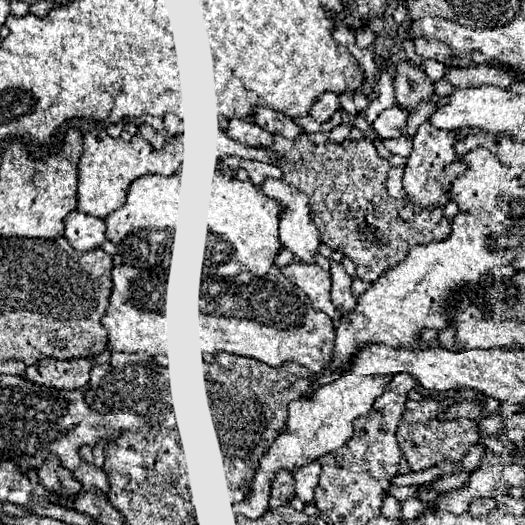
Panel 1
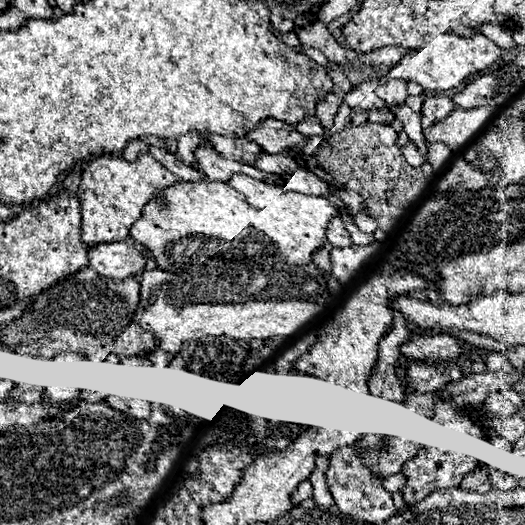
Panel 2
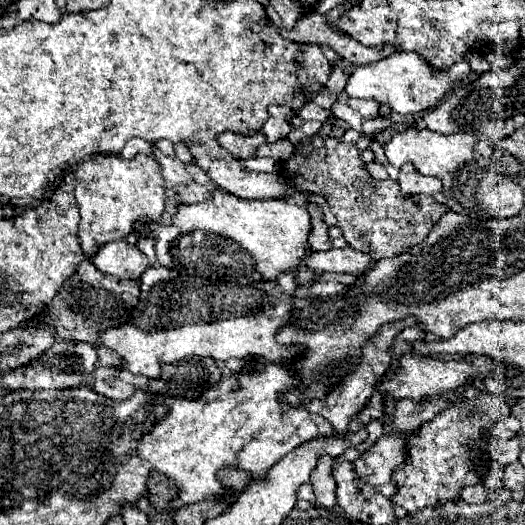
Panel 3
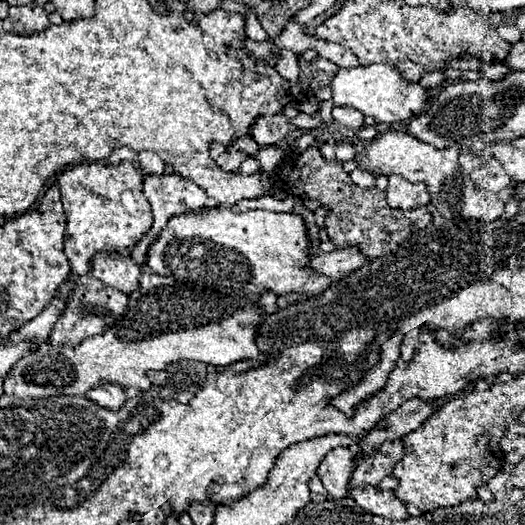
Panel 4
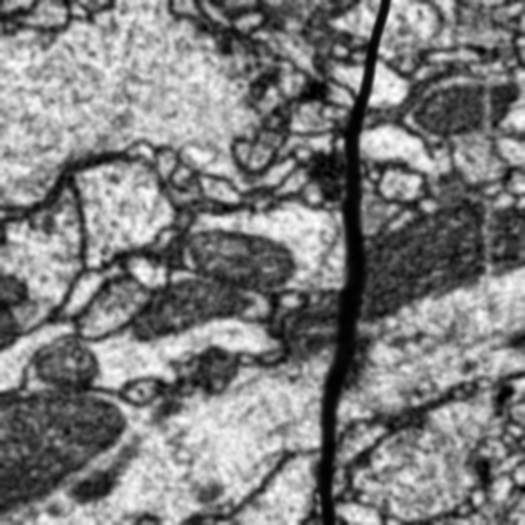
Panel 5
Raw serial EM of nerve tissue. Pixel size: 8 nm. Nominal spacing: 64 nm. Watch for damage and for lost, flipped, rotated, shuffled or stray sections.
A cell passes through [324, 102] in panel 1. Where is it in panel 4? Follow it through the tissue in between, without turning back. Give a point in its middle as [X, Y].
[304, 122]

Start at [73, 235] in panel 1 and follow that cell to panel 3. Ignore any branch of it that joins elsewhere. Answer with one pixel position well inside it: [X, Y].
[119, 259]

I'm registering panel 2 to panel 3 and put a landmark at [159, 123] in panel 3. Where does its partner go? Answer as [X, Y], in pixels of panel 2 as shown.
[159, 124]

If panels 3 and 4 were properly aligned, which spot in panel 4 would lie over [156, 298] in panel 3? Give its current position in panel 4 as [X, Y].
[144, 306]

